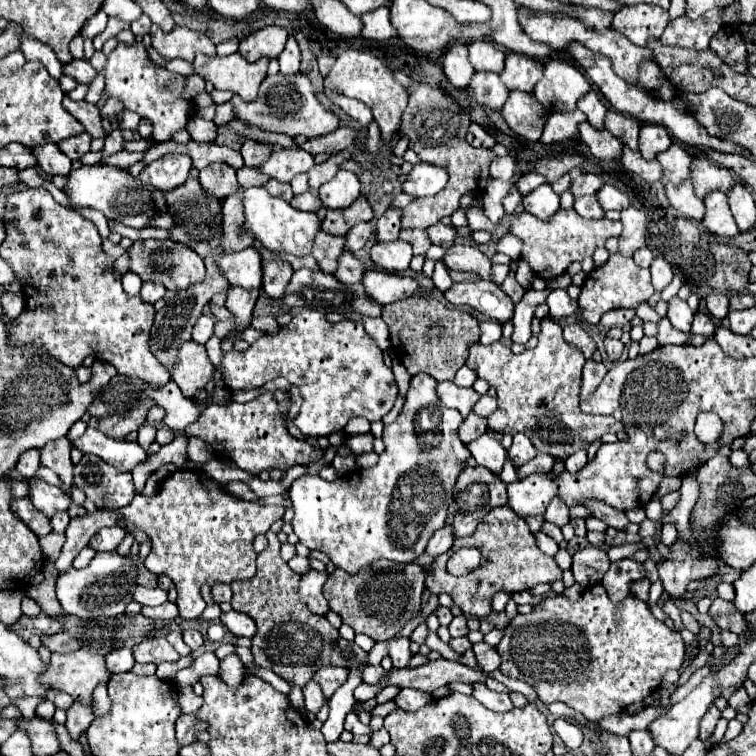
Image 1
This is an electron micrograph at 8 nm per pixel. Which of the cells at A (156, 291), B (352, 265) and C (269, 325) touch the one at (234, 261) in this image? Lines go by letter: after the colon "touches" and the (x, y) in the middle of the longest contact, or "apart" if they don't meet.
A: apart
B: apart
C: apart

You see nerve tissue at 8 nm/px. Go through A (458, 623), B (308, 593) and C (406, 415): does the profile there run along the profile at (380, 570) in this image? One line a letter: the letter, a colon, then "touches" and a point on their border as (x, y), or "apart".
A: apart
B: touches (323, 594)
C: touches (371, 564)

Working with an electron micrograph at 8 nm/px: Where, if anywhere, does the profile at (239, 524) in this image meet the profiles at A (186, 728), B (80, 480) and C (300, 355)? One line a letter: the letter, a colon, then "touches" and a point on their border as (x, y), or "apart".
A: apart
B: touches (127, 504)
C: apart

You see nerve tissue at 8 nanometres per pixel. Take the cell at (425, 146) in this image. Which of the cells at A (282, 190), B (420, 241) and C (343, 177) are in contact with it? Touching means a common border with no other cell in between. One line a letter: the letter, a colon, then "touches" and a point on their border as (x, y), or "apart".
A: apart
B: touches (412, 227)
C: apart

